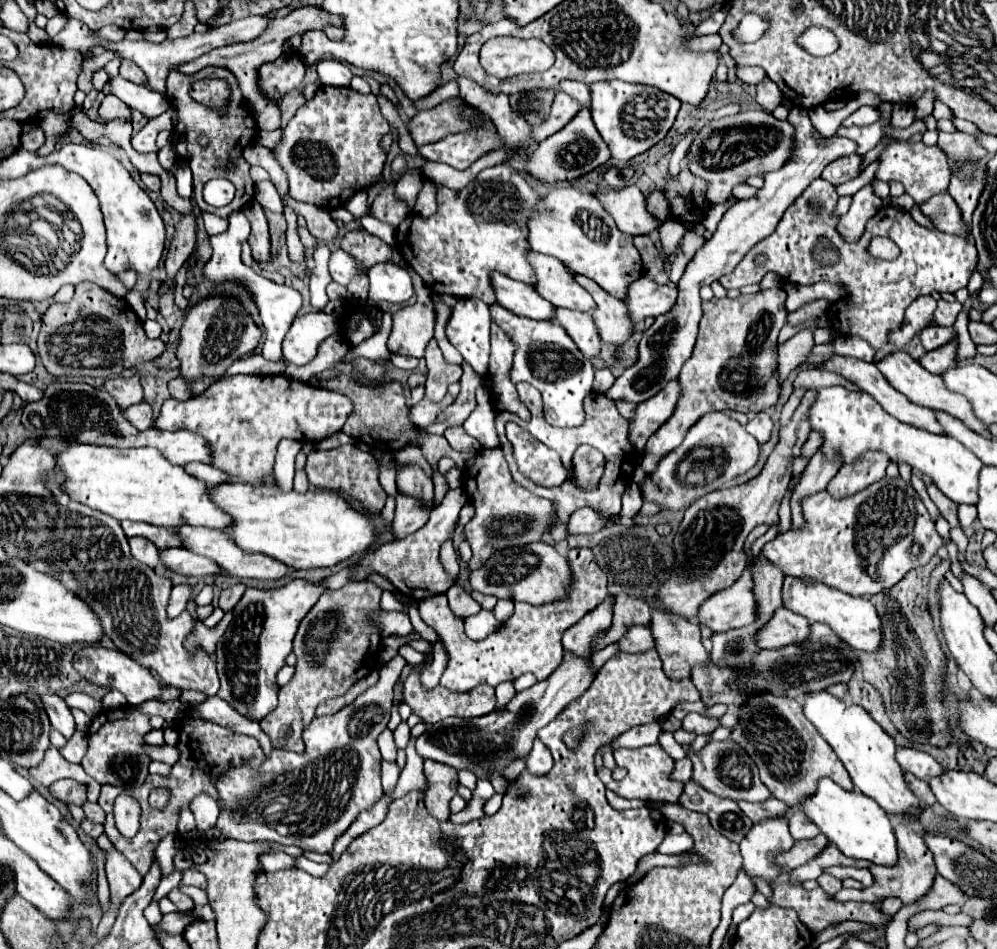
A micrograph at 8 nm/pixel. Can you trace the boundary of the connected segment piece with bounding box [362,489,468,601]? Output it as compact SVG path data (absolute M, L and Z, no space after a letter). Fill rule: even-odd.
M450 489L444 497L444 501L432 509L430 513L430 519L428 523L418 529L416 533L404 537L404 539L398 539L398 541L392 541L392 543L386 543L386 545L380 545L376 551L370 551L362 557L362 569L364 573L368 571L376 571L380 575L384 575L386 579L390 579L394 583L394 587L410 597L410 599L426 599L426 597L432 597L432 595L440 595L440 593L446 593L456 579L448 579L448 575L444 573L440 561L438 561L438 553L440 553L440 547L444 541L448 541L452 535L454 535L454 529L456 529L456 521L458 521L458 513L462 509L462 505L468 501L464 489Z

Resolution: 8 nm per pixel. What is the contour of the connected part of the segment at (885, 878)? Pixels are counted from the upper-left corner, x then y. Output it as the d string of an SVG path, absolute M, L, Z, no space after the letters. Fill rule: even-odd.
M894 825L894 835L898 841L898 863L892 867L884 867L884 865L872 865L870 871L876 879L876 883L872 887L866 889L842 889L842 893L834 895L834 899L838 901L872 901L870 897L888 897L888 895L896 895L898 899L902 899L904 905L916 903L920 901L930 889L932 883L938 875L936 871L936 863L934 863L934 855L932 851L926 847L924 839L914 831L914 827L906 827L906 825Z

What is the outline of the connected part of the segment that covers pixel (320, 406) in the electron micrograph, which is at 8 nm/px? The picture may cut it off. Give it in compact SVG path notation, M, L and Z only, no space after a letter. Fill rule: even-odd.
M230 375L222 377L220 381L212 383L204 393L198 397L192 397L188 401L176 401L168 399L162 405L160 417L156 419L154 427L164 429L164 431L192 431L200 437L204 437L212 449L212 467L224 471L232 481L242 481L250 483L254 487L264 485L264 477L272 473L272 463L274 463L274 453L276 445L282 437L300 441L300 443L318 443L336 431L342 429L344 421L348 419L348 413L352 411L352 401L344 397L342 393L324 389L324 387L314 387L304 381L296 381L286 375Z

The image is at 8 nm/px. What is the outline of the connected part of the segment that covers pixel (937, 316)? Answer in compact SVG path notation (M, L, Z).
M944 299L938 301L938 309L934 313L934 321L938 325L954 325L956 321L956 315L960 313L962 305L960 303L946 303Z

